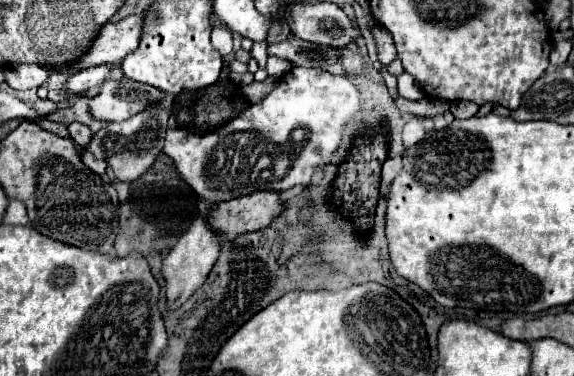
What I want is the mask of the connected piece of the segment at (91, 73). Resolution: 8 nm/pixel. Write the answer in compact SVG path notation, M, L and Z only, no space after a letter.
M100 64L100 66L90 66L84 70L78 70L76 74L70 76L68 86L64 88L70 94L80 94L86 90L96 90L98 86L102 86L106 80L110 80L110 72L112 72L112 64Z

